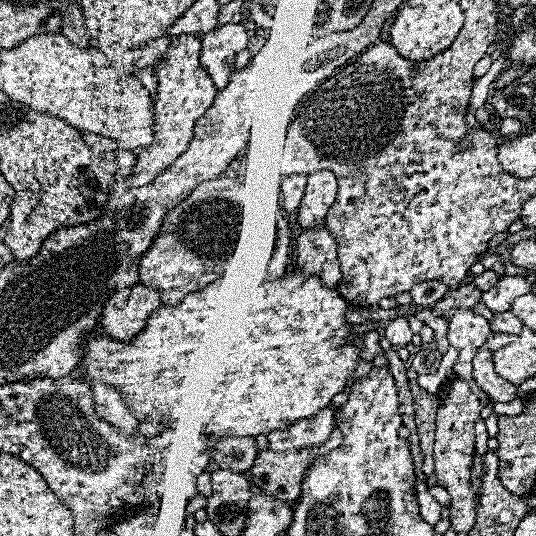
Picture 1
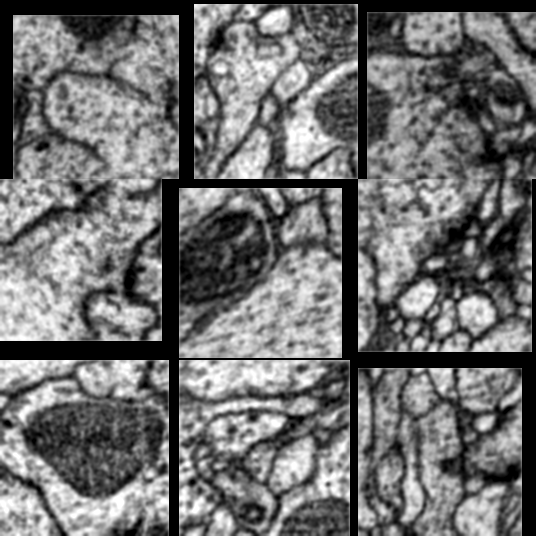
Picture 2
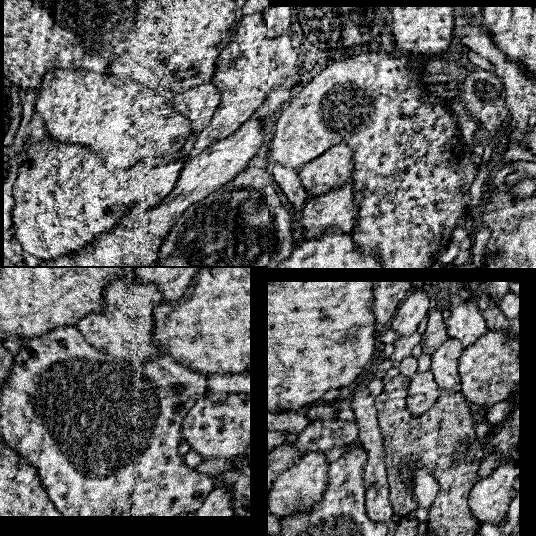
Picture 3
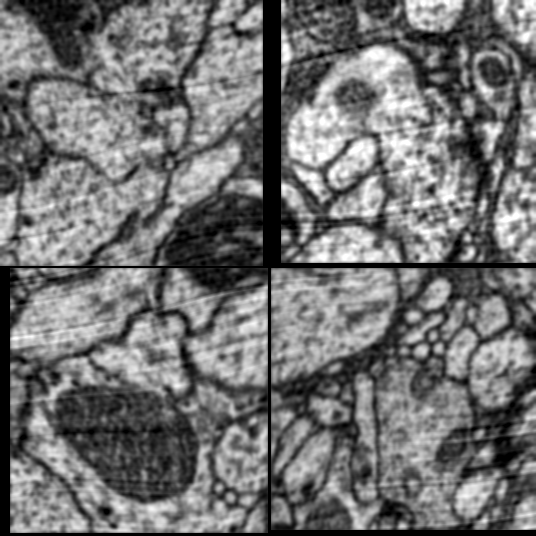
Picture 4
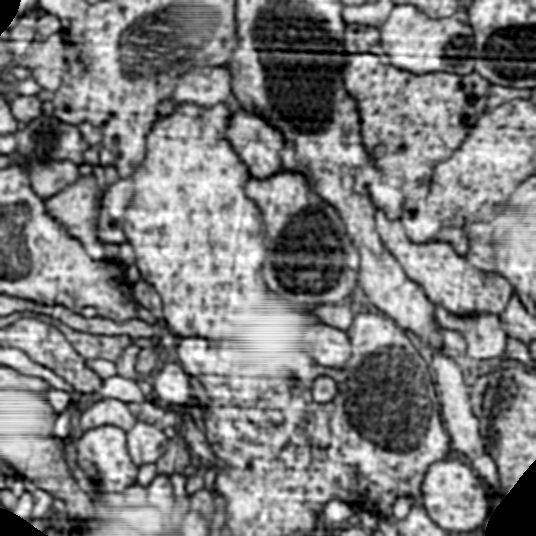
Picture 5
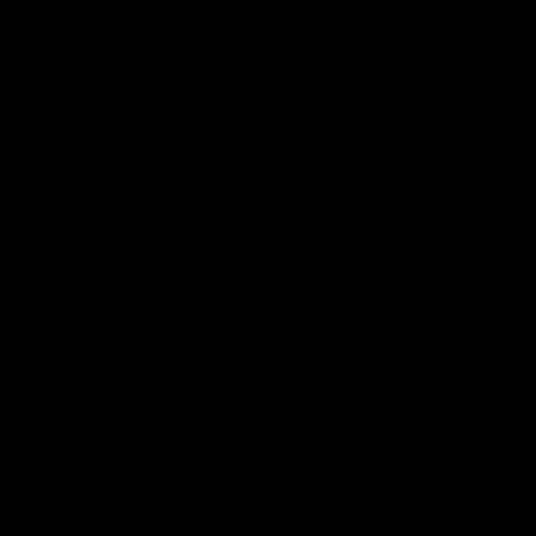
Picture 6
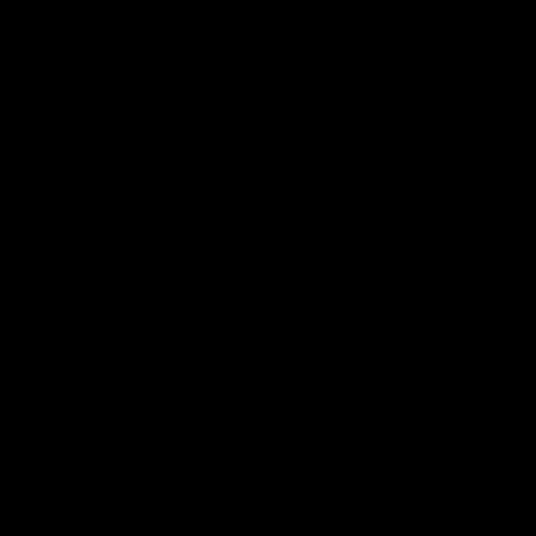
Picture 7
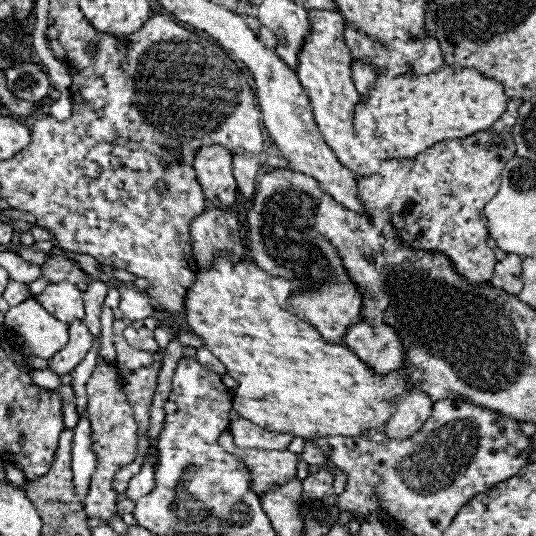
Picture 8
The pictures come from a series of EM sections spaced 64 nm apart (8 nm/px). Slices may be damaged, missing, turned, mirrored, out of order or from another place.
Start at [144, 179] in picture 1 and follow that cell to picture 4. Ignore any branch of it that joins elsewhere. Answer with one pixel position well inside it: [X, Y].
[226, 82]

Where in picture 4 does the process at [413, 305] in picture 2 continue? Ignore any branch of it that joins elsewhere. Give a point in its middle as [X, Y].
[436, 292]

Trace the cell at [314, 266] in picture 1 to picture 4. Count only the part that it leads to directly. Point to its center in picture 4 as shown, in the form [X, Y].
[364, 203]

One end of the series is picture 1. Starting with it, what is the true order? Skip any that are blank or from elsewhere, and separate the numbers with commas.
1, 8, 5, 2, 3, 4

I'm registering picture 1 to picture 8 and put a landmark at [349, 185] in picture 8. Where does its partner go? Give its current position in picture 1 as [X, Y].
[148, 161]

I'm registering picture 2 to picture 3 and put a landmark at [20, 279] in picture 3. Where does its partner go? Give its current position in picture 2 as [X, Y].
[0, 295]

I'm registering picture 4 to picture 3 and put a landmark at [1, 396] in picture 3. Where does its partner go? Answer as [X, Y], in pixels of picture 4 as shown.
[17, 416]

